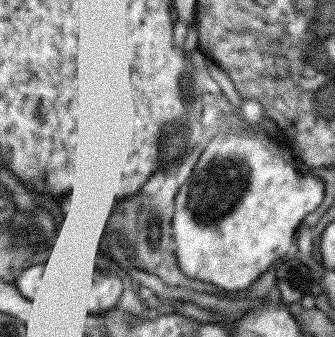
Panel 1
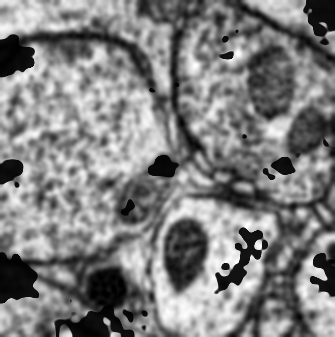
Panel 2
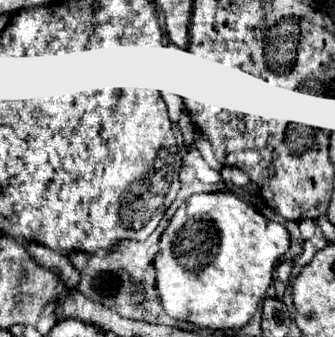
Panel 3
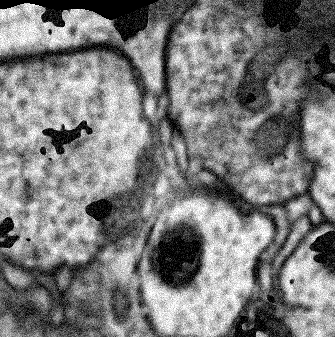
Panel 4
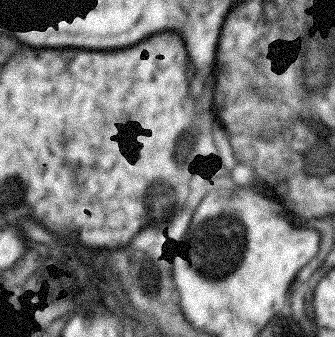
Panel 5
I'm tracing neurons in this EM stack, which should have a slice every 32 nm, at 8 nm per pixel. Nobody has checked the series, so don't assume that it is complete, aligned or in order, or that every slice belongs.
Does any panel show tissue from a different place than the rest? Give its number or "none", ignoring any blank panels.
none

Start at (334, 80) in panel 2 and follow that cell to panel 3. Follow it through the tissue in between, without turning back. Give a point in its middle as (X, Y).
(267, 58)

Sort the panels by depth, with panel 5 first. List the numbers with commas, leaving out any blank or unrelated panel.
5, 1, 4, 3, 2

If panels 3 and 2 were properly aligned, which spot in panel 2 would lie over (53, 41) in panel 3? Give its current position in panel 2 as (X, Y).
(47, 81)

